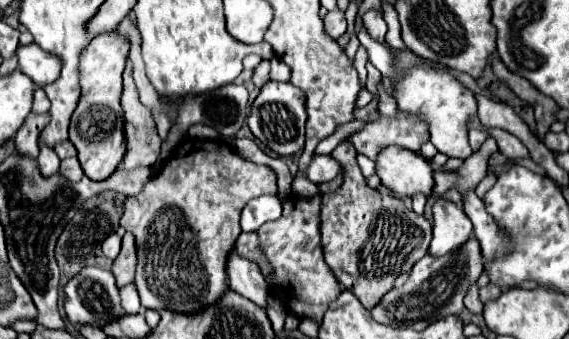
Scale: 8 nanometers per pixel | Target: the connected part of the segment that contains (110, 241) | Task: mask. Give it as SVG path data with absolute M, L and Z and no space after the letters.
M111 234L111 236L105 240L105 244L103 244L103 254L105 254L107 258L115 260L117 254L119 254L119 250L121 250L121 238L119 238L117 234Z

